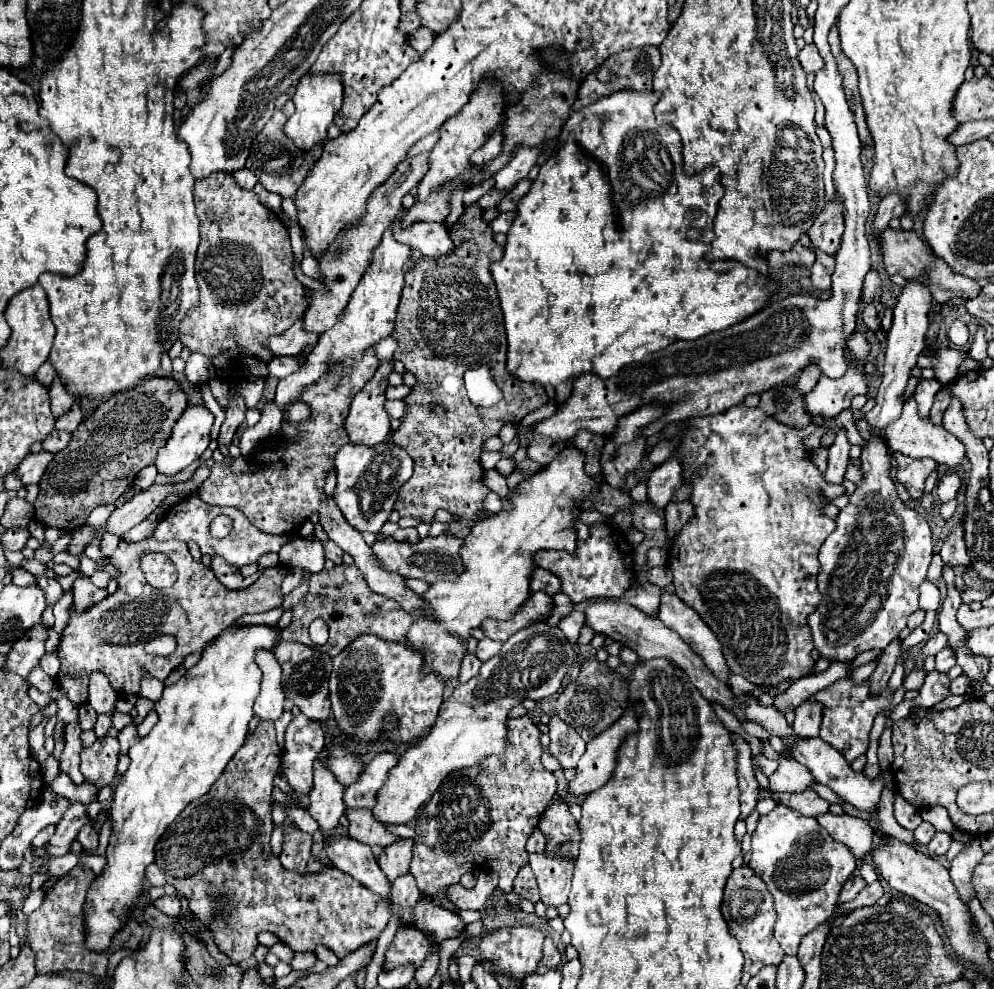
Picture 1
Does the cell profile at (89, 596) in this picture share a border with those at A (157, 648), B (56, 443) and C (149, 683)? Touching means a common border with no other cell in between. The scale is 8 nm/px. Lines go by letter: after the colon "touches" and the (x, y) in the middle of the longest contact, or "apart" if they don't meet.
A: apart
B: apart
C: apart

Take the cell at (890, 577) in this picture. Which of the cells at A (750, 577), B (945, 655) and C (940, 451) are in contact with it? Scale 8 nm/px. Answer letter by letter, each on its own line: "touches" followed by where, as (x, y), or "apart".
A: touches (816, 584)
B: apart
C: touches (885, 441)

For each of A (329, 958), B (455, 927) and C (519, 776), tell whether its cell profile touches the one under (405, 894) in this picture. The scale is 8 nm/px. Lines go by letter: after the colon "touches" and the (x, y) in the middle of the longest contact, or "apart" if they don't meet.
A: apart
B: touches (412, 906)
C: touches (416, 883)

